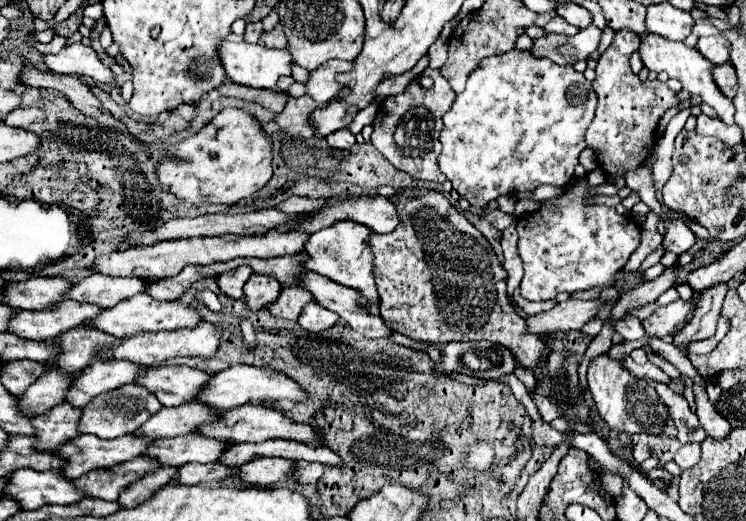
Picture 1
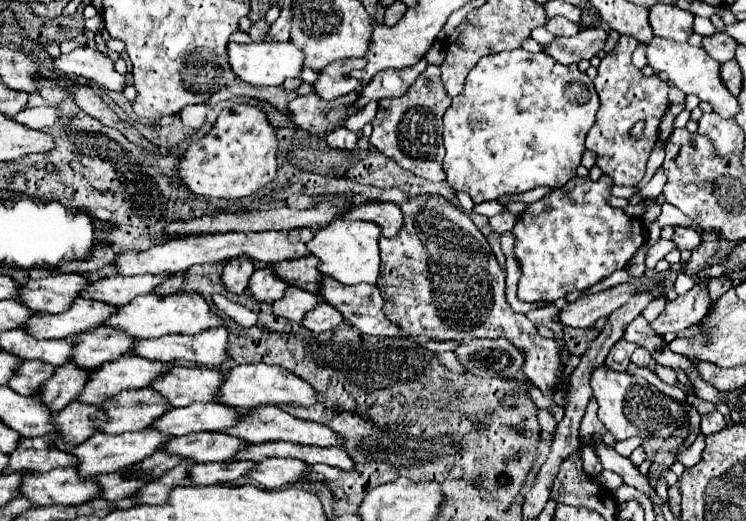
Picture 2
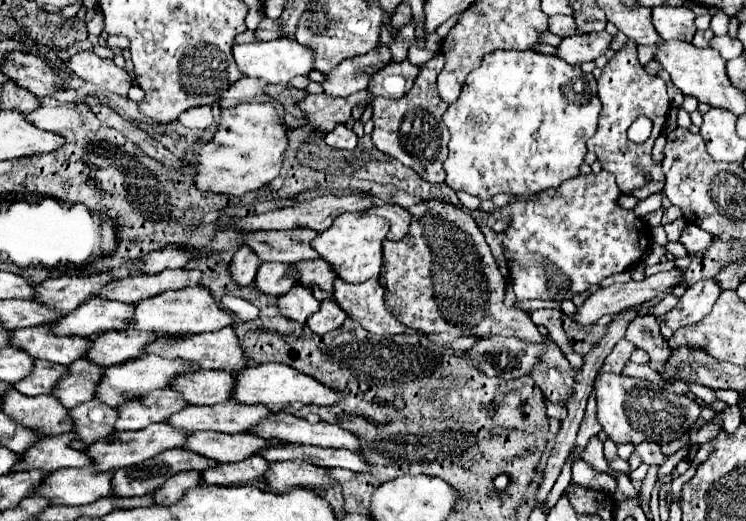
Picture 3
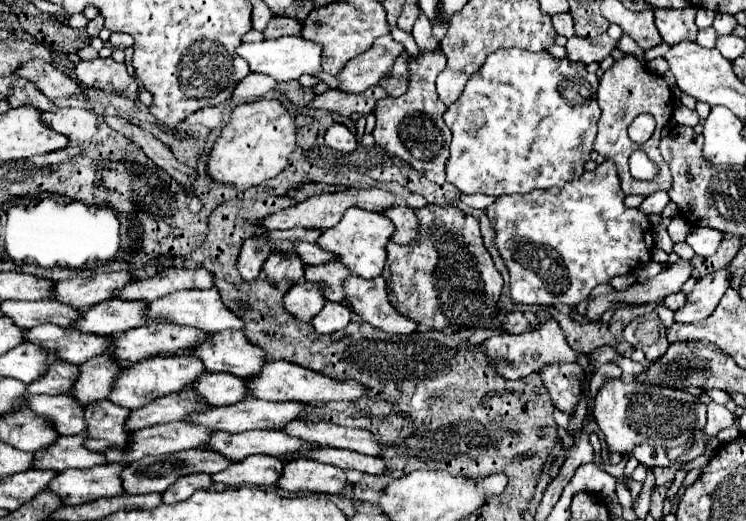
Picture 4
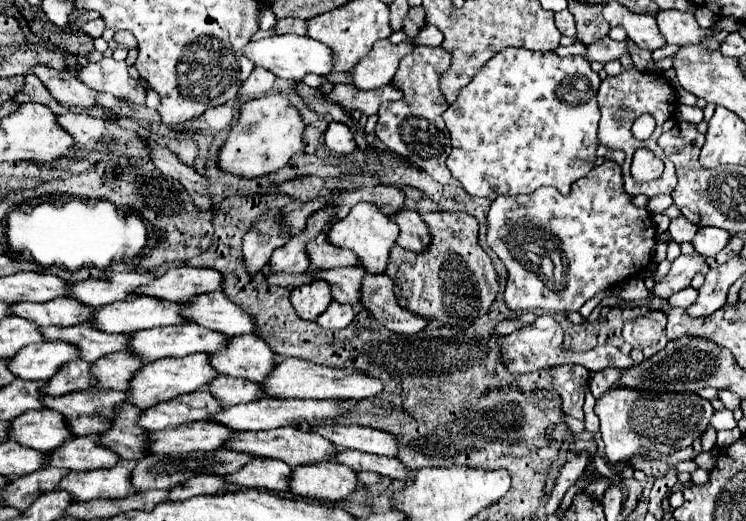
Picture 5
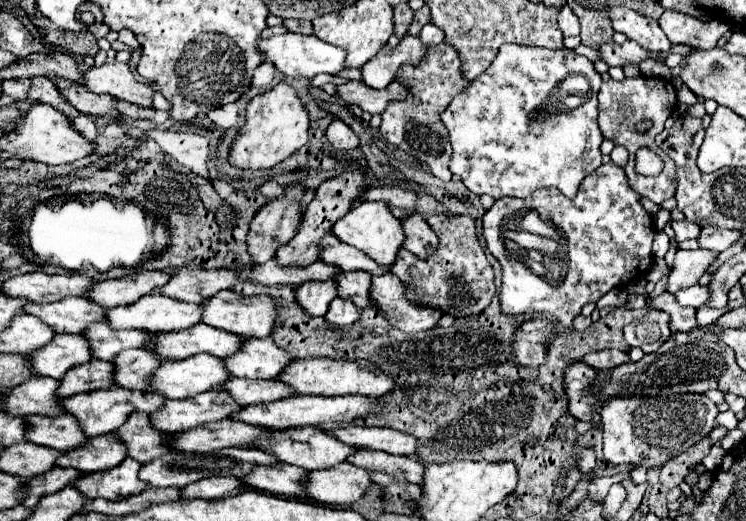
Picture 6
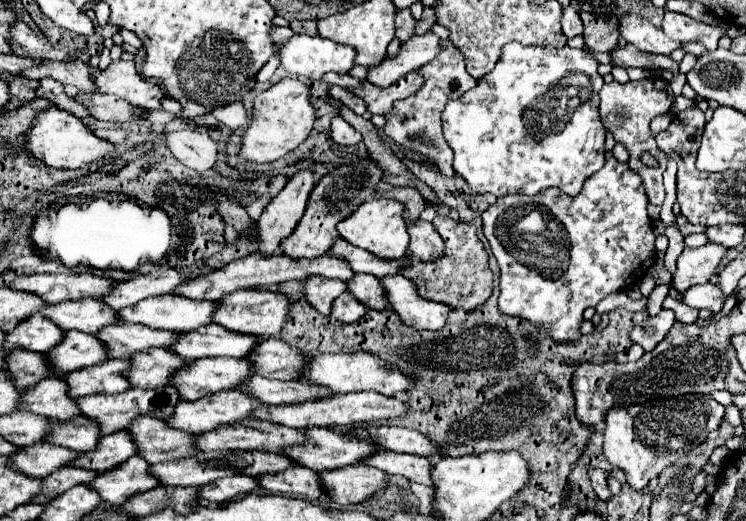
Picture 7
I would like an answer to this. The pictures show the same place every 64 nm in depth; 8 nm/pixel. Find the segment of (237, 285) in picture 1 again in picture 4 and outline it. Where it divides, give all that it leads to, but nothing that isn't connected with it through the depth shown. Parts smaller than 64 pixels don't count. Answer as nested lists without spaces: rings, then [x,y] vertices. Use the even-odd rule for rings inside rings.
[[[258,234],[258,238],[248,238],[244,240],[242,244],[242,250],[240,250],[240,256],[238,256],[238,262],[236,262],[236,268],[242,276],[242,280],[256,280],[258,274],[260,274],[260,264],[264,264],[264,260],[268,258],[268,240],[264,240],[264,234]]]

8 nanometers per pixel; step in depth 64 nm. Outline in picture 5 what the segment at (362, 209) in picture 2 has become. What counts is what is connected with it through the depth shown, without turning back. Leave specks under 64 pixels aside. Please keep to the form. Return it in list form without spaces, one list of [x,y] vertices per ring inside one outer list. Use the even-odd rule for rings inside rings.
[[[404,208],[404,210],[396,212],[392,218],[400,226],[400,236],[396,240],[398,246],[402,246],[406,250],[414,250],[414,252],[428,248],[428,240],[430,240],[428,226],[422,222],[418,212]]]

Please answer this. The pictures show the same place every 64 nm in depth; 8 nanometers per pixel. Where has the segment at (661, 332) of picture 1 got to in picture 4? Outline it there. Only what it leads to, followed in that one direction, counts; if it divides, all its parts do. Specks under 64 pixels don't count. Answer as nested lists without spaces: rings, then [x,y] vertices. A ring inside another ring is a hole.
[[[726,268],[700,278],[694,290],[686,294],[686,304],[674,312],[674,322],[690,324],[690,322],[704,320],[716,308],[716,304],[720,302],[720,298],[728,288],[730,282],[728,282]]]

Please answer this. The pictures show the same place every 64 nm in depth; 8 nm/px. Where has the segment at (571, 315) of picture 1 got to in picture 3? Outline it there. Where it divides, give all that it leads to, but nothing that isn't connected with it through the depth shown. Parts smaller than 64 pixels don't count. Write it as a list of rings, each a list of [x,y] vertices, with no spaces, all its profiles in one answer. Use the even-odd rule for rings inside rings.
[[[674,268],[670,272],[658,272],[654,276],[648,276],[642,282],[630,280],[626,284],[612,284],[608,288],[600,288],[588,300],[584,300],[582,306],[576,308],[572,320],[580,326],[596,324],[604,314],[614,316],[624,308],[640,306],[648,300],[662,296],[664,292],[670,292],[680,280],[680,270]]]

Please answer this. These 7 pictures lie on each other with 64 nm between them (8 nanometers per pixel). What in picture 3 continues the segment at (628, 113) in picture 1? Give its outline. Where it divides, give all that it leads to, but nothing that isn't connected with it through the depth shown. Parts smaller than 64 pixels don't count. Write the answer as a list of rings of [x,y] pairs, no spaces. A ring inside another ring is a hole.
[[[626,40],[626,44],[602,68],[602,74],[598,78],[598,98],[602,102],[602,112],[598,118],[598,128],[596,128],[594,136],[586,142],[586,146],[590,152],[594,152],[598,156],[602,170],[616,176],[616,184],[624,194],[628,194],[636,188],[642,188],[646,184],[644,172],[648,172],[652,176],[652,180],[662,180],[664,178],[662,166],[652,162],[650,152],[652,152],[656,138],[662,132],[666,114],[670,110],[670,98],[666,94],[666,82],[660,76],[646,74],[644,68],[638,64],[634,40]],[[638,116],[646,116],[652,120],[652,134],[642,144],[630,142],[626,136],[628,126]]]

